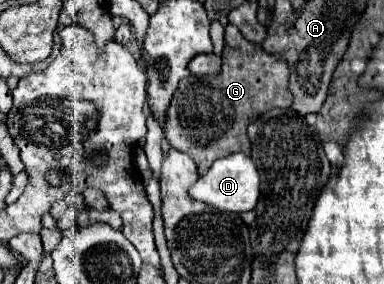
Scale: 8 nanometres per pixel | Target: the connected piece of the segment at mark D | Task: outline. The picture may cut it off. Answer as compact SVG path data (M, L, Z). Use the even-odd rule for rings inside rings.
M232 154L226 158L220 158L212 164L212 168L204 174L200 174L198 182L192 186L190 196L194 196L200 202L206 202L222 212L248 212L254 210L260 198L260 172L254 164L254 160L246 154Z

